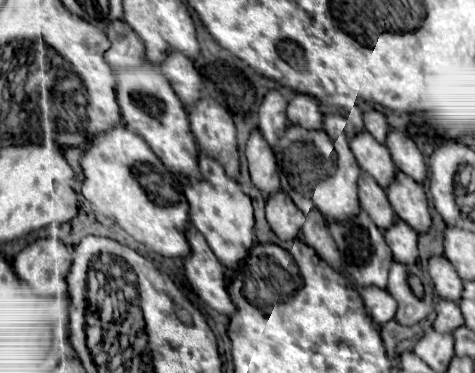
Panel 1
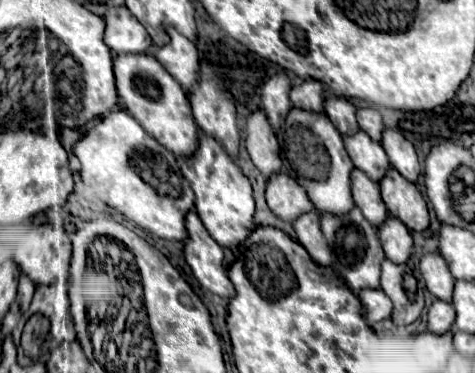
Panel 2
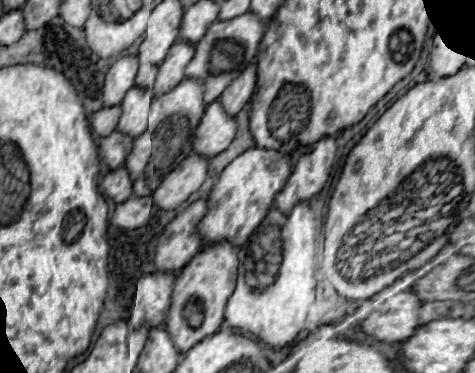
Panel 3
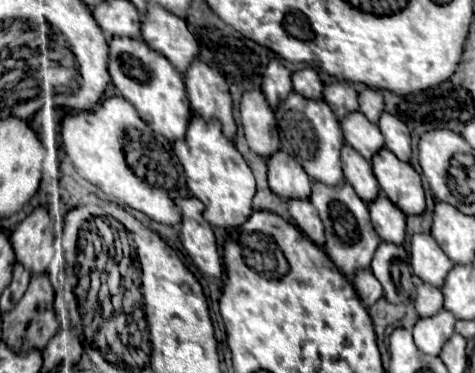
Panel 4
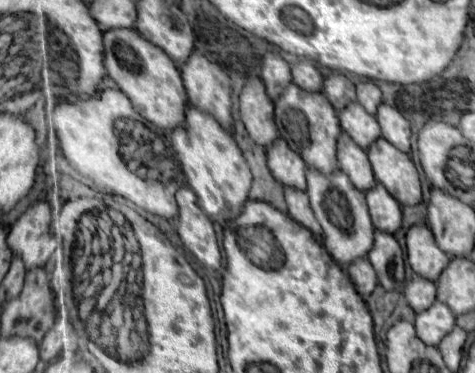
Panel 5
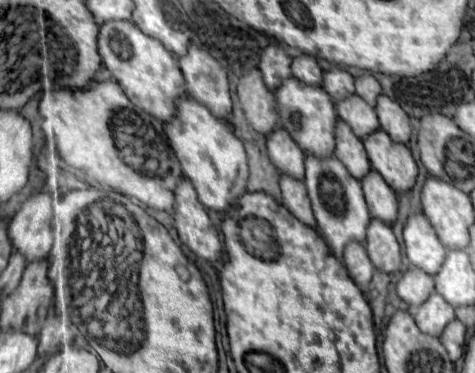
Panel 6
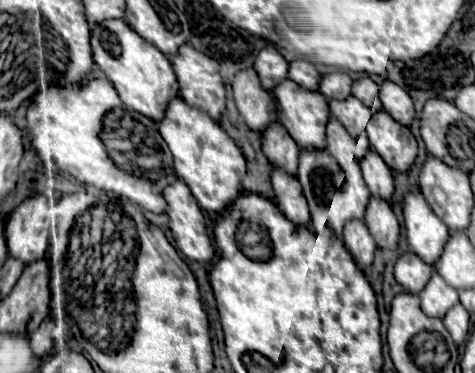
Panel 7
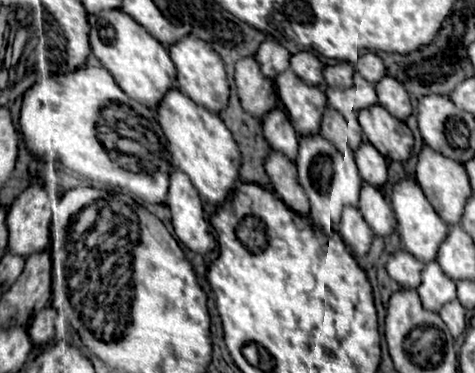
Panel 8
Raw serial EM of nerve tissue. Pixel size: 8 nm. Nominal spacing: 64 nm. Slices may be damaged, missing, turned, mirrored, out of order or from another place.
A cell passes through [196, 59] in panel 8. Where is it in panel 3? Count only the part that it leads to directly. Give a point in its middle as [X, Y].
[177, 243]

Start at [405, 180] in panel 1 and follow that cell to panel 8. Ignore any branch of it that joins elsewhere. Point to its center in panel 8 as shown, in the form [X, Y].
[392, 138]

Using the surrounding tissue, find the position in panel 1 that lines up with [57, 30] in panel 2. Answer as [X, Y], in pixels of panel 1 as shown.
[54, 38]

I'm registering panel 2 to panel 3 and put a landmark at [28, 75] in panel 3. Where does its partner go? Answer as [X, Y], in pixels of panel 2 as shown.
[449, 69]

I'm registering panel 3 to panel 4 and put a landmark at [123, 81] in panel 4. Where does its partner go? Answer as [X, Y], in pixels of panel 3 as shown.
[206, 327]

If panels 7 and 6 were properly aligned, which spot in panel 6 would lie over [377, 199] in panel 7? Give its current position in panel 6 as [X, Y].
[374, 208]

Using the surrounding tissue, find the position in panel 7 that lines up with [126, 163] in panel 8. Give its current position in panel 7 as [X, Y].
[124, 165]

